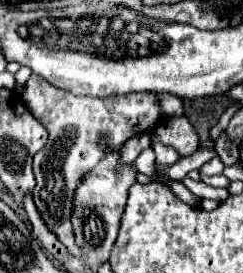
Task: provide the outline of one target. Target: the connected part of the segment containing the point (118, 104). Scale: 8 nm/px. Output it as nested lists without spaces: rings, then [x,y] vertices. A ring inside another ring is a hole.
[[[39,75],[29,77],[25,85],[23,101],[27,109],[33,113],[33,117],[41,121],[49,131],[47,145],[33,159],[33,171],[37,177],[37,185],[33,189],[33,201],[37,209],[41,211],[41,217],[47,223],[47,227],[59,237],[59,241],[73,255],[81,257],[83,253],[75,245],[75,235],[69,221],[71,199],[83,175],[91,171],[105,157],[105,151],[99,145],[99,141],[105,139],[105,147],[119,149],[133,135],[151,133],[157,127],[157,121],[163,119],[163,115],[159,111],[155,95],[149,95],[149,93],[147,95],[109,95],[107,99],[77,97],[77,95],[71,95],[69,91],[57,89],[45,79],[39,79]]]

